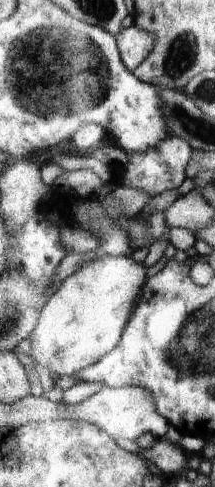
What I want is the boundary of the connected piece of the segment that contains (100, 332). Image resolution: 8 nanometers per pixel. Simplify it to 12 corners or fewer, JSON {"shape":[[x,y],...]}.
{"shape":[[109,254],[65,278],[30,334],[53,376],[122,341],[147,269]]}

